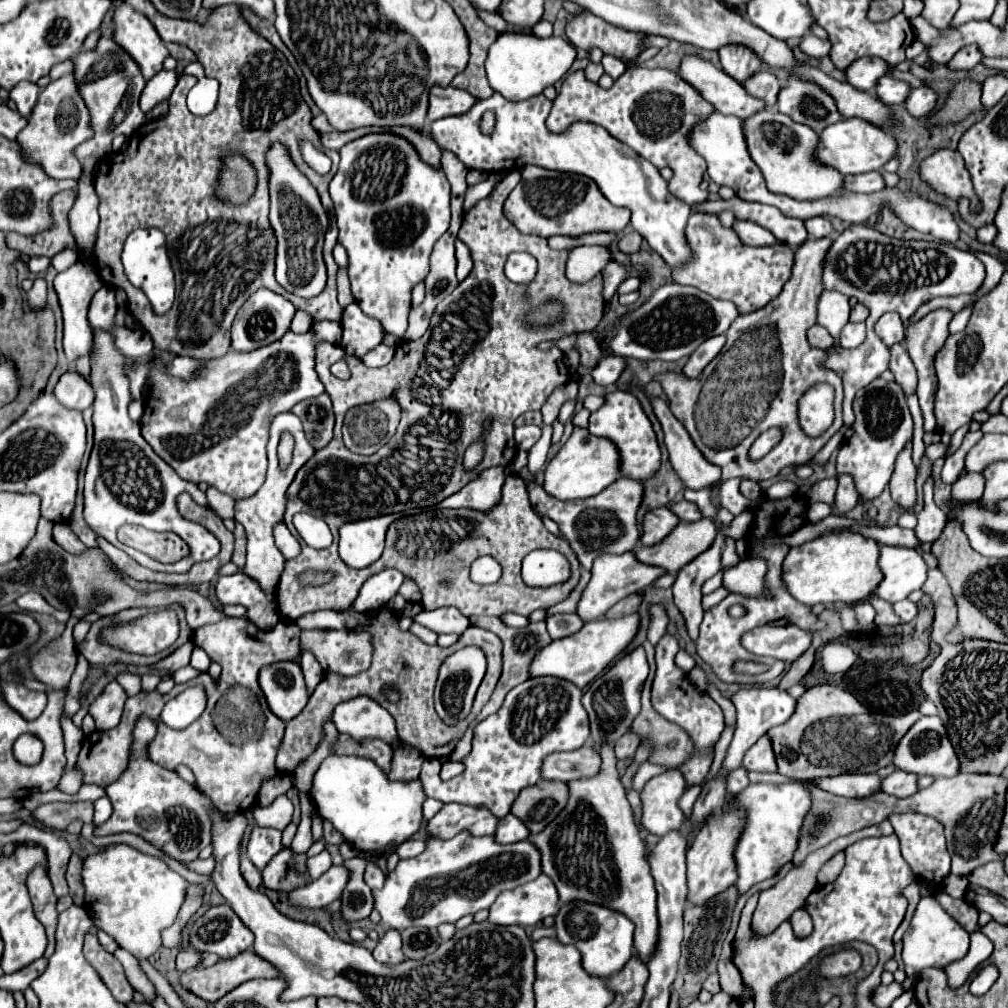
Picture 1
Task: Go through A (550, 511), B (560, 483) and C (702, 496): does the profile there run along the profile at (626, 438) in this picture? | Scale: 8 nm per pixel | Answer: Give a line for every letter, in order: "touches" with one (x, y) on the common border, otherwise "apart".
A: touches (631, 479)
B: touches (611, 445)
C: apart

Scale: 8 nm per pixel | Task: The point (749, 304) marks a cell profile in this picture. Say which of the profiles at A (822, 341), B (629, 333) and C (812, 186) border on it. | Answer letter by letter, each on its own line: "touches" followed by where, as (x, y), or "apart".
A: apart
B: touches (709, 294)
C: apart

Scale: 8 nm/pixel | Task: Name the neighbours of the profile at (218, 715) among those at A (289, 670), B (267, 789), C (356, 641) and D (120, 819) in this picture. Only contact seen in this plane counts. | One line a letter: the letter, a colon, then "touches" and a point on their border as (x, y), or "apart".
A: touches (262, 691)
B: touches (261, 784)
C: touches (299, 641)
D: touches (151, 759)

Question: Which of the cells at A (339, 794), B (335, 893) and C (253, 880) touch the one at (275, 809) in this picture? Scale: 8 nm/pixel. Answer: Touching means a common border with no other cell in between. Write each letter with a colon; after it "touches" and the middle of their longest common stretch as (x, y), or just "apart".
A: apart
B: apart
C: apart

